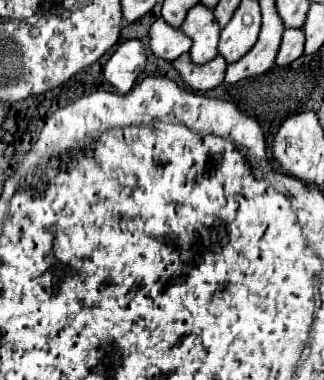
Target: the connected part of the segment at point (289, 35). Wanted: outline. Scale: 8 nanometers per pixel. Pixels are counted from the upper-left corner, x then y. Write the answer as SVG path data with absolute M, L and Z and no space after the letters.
M285 30L283 32L283 42L277 54L277 64L285 66L297 60L303 54L305 48L305 32L303 30Z

